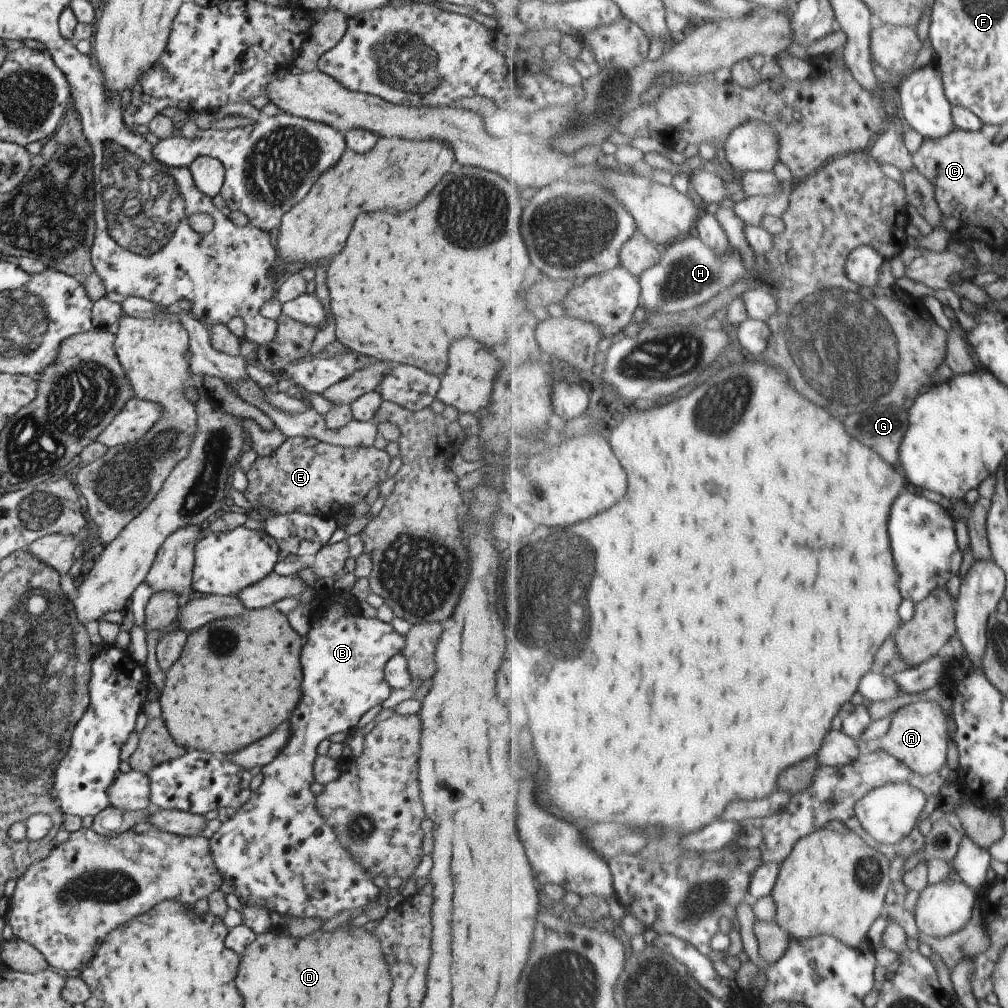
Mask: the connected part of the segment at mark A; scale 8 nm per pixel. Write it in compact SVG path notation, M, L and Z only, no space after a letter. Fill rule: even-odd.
M921 700L898 708L891 714L888 731L875 740L858 741L857 748L861 755L879 752L891 752L913 772L931 775L947 765L947 748L949 748L949 732L947 732L946 713L936 701Z

